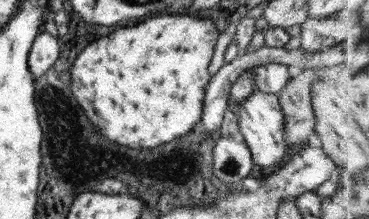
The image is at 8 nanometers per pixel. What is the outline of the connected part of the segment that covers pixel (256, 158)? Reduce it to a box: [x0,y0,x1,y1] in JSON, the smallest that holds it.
[235,90,289,172]

